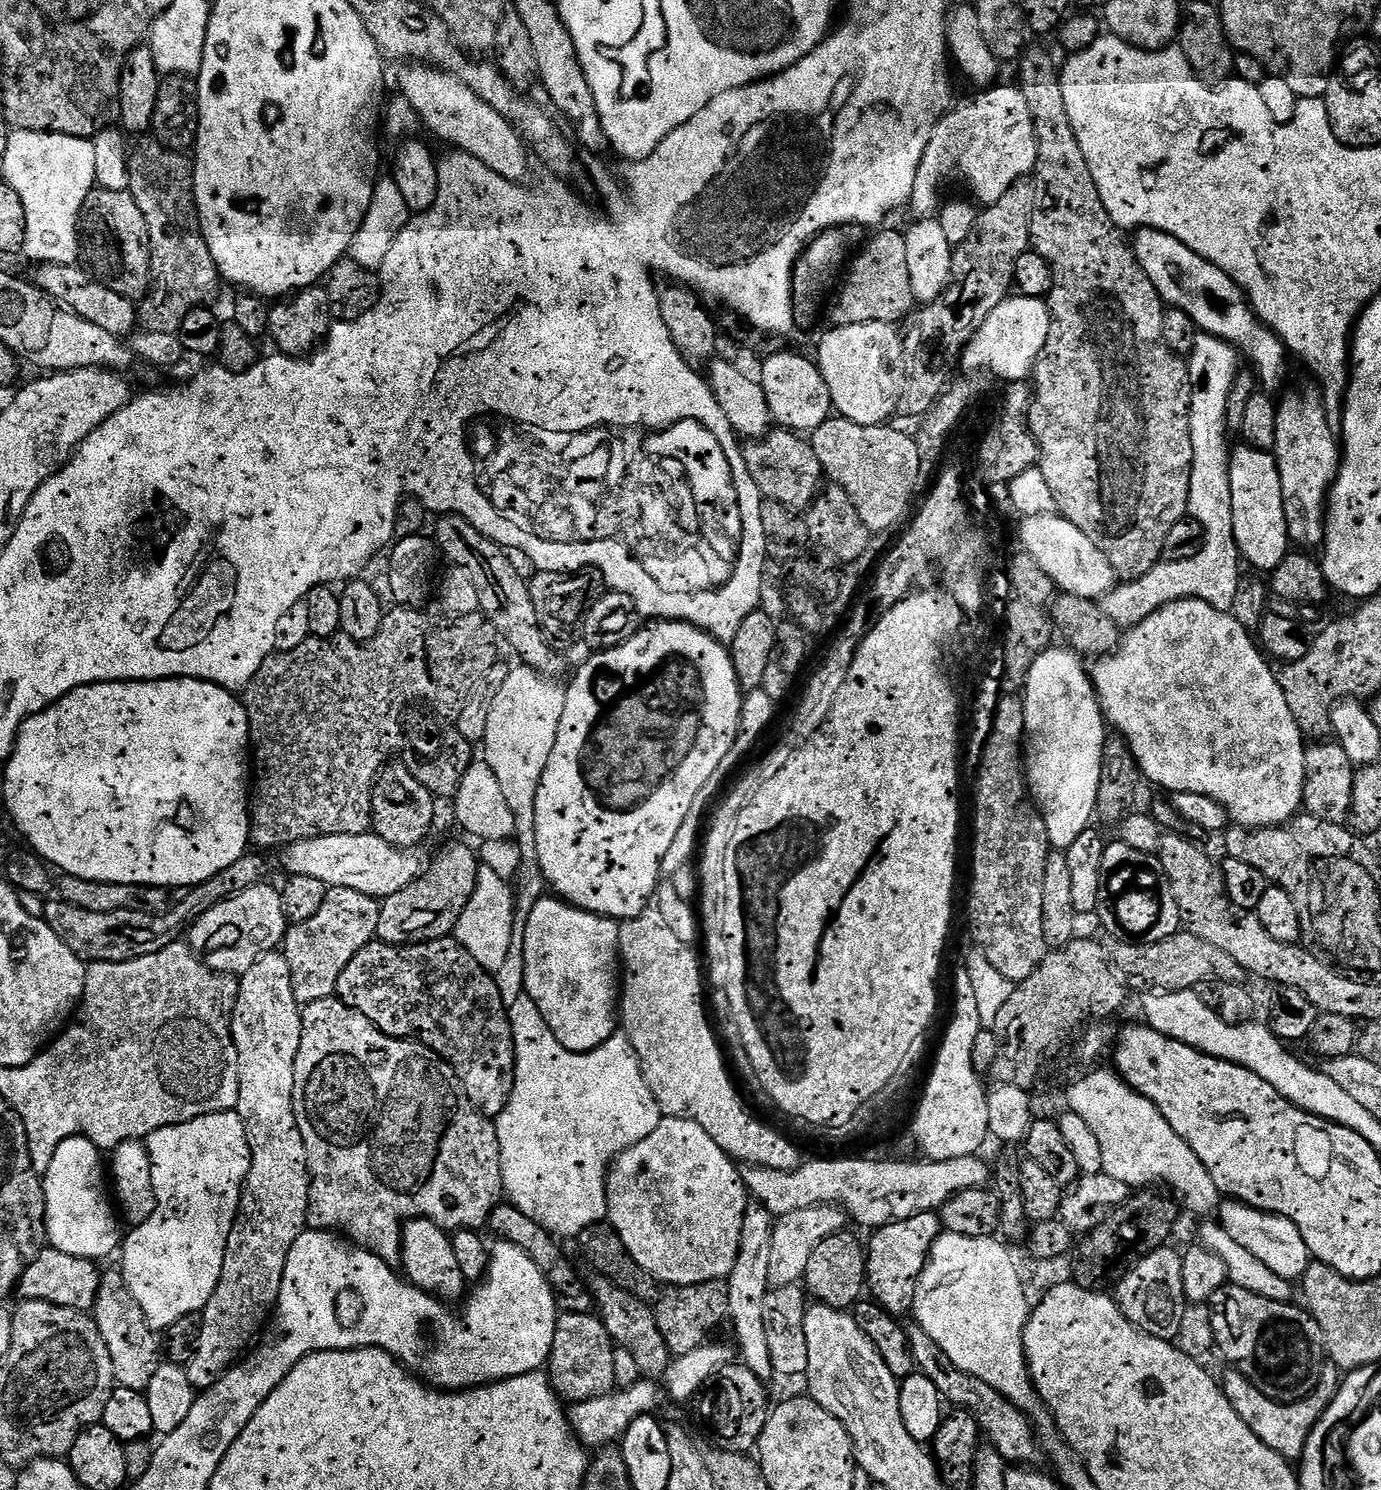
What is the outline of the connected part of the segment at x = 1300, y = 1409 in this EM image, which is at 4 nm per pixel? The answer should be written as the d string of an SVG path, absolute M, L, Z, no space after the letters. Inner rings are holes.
M1331 1362L1325 1363L1320 1372L1318 1386L1311 1394L1301 1400L1295 1400L1292 1404L1280 1404L1277 1400L1266 1398L1266 1394L1262 1394L1262 1390L1258 1390L1258 1386L1254 1386L1254 1382L1246 1379L1238 1369L1229 1367L1227 1371L1228 1373L1222 1376L1222 1387L1238 1418L1242 1418L1242 1422L1246 1422L1246 1426L1250 1426L1250 1430L1254 1430L1254 1434L1258 1434L1258 1438L1262 1438L1262 1442L1270 1446L1270 1450L1274 1450L1289 1462L1299 1461L1303 1457L1314 1426L1330 1406L1342 1379L1341 1369Z

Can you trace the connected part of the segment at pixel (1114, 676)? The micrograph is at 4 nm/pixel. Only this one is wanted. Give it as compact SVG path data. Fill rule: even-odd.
M1176 600L1172 604L1162 606L1154 614L1150 614L1150 618L1146 618L1142 622L1138 622L1132 628L1127 629L1127 631L1123 633L1120 645L1117 646L1116 651L1111 652L1108 656L1099 657L1099 659L1097 659L1093 664L1096 665L1091 665L1090 675L1092 677L1092 684L1096 687L1096 698L1100 701L1100 711L1103 712L1105 721L1107 721L1111 727L1113 724L1113 726L1124 735L1124 740L1128 743L1128 745L1126 745L1127 751L1131 753L1133 759L1136 760L1141 777L1143 777L1147 783L1149 780L1150 783L1157 784L1160 788L1165 788L1166 791L1164 792L1168 794L1174 792L1206 794L1206 798L1214 798L1214 802L1218 802L1226 811L1228 811L1229 821L1231 821L1233 825L1249 830L1254 828L1275 828L1281 824L1286 824L1301 811L1304 803L1304 780L1308 776L1308 771L1306 770L1306 758L1304 757L1304 749L1306 747L1305 733L1301 732L1298 722L1290 710L1290 706L1286 706L1286 694L1282 694L1282 686L1280 685L1280 681L1274 668L1272 672L1271 666L1273 667L1273 665L1266 659L1265 653L1258 647L1257 641L1253 639L1248 629L1243 628L1241 624L1232 617L1231 612L1223 612L1201 600Z

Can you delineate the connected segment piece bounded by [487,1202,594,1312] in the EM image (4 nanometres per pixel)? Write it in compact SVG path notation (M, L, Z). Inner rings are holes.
M501 1202L490 1214L487 1227L492 1228L492 1232L505 1244L513 1244L529 1256L542 1270L542 1274L547 1278L548 1284L553 1292L562 1301L563 1307L569 1312L587 1312L593 1307L594 1301L591 1291L586 1290L586 1284L580 1281L580 1276L576 1273L576 1268L564 1257L564 1252L559 1248L557 1237L546 1231L541 1224L526 1218L522 1210L518 1210L512 1204Z

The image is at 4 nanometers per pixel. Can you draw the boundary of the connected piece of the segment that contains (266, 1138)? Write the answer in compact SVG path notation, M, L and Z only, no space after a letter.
M283 951L262 954L239 977L240 993L232 1015L232 1037L238 1050L238 1098L235 1111L240 1113L246 1126L246 1138L250 1142L252 1161L250 1174L246 1174L244 1188L240 1192L240 1209L230 1230L230 1242L226 1246L226 1262L222 1262L222 1278L210 1294L204 1311L199 1313L200 1333L187 1362L188 1377L192 1387L203 1390L220 1380L253 1347L256 1331L269 1323L276 1299L282 1290L282 1274L290 1258L294 1242L308 1228L308 1195L310 1174L306 1162L306 1142L298 1130L292 1099L294 1098L294 1062L298 1046L302 1042L302 1005L294 998L291 989L290 965Z

